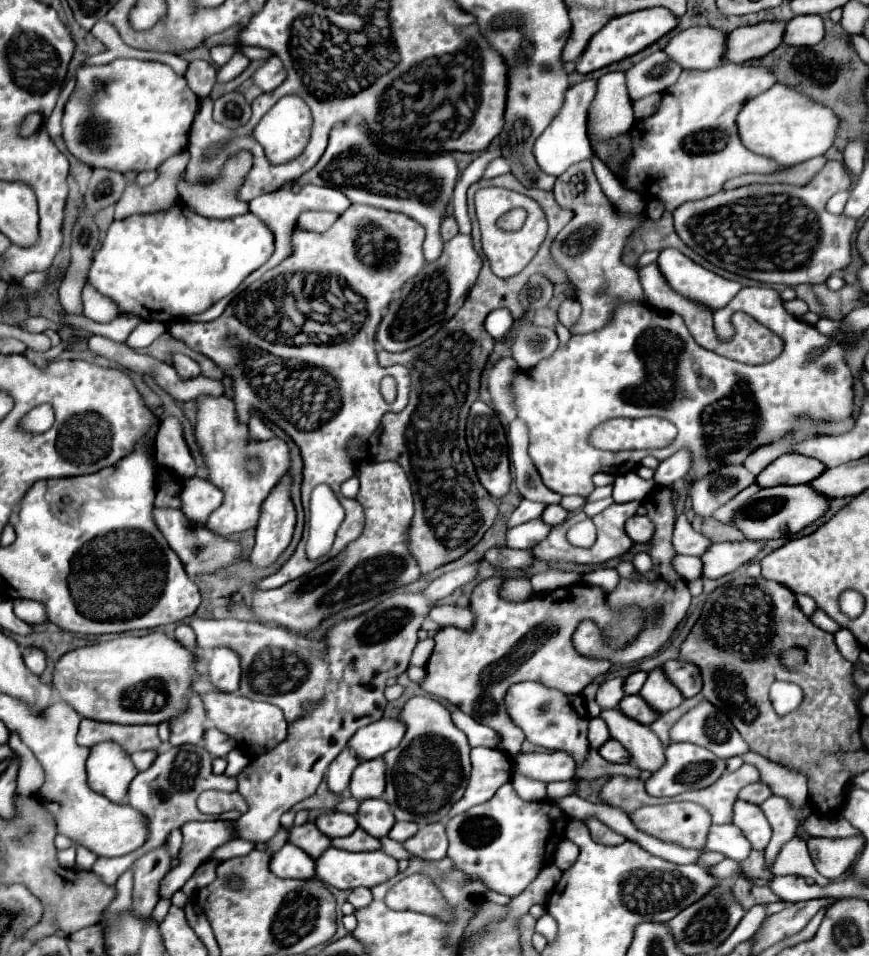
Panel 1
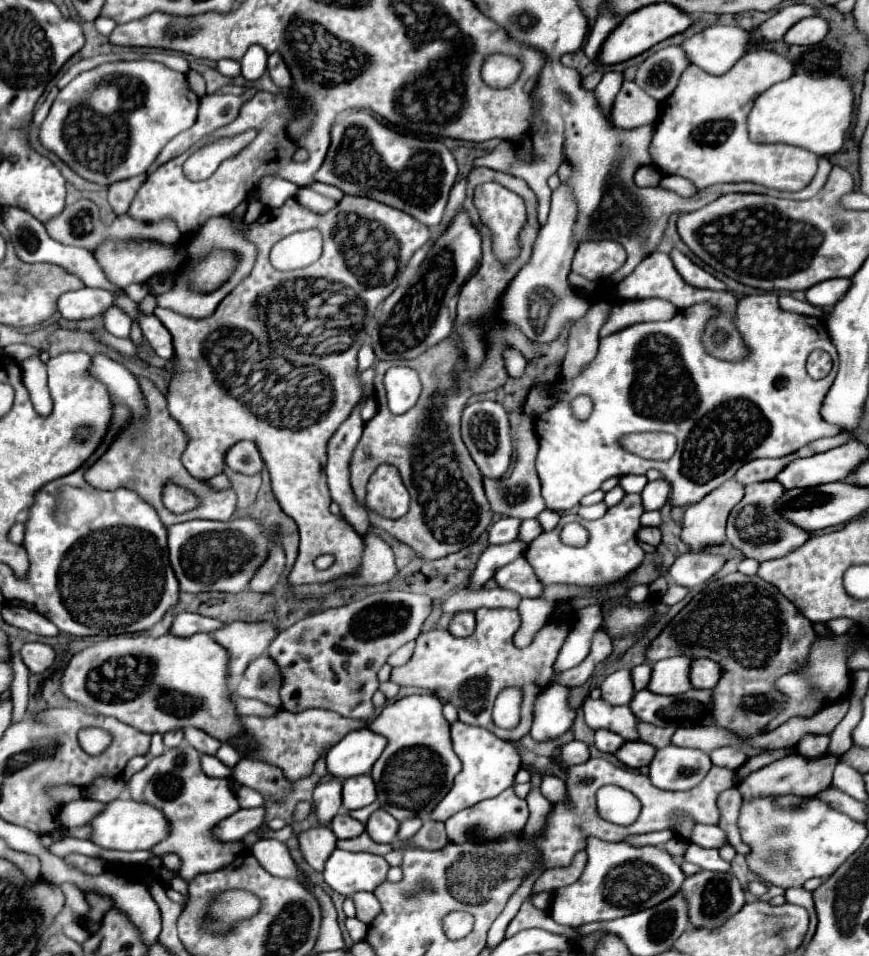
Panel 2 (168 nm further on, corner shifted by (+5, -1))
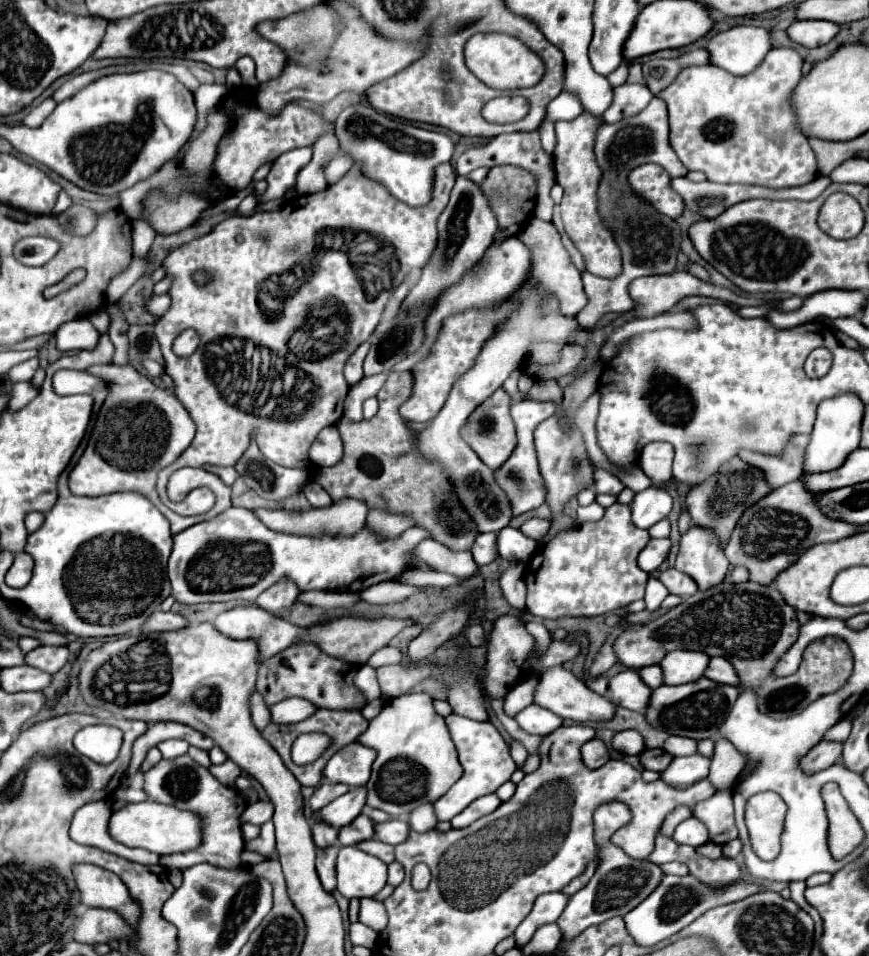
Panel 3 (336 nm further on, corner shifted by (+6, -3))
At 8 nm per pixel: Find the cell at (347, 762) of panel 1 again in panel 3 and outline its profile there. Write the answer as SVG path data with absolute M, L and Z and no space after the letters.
M315 823L313 825L313 839L315 839L315 845L325 849L325 847L331 847L331 845L339 845L337 843L337 829L325 825L325 823Z

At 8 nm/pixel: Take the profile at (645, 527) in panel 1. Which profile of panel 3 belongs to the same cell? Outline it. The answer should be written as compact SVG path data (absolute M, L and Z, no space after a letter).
M651 539L647 547L639 553L639 567L647 573L653 573L667 559L669 549L671 549L669 539Z

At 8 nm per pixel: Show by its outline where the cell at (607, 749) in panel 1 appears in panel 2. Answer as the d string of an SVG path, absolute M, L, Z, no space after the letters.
M626 741L626 745L622 745L622 749L618 749L616 759L622 761L626 767L642 767L642 765L650 765L652 757L654 757L656 749L648 743L642 743L642 741Z

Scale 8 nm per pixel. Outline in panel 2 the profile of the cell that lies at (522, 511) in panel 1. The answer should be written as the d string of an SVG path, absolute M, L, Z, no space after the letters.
M502 517L498 519L492 527L490 527L490 543L506 543L512 541L514 537L518 537L518 529L520 529L520 521L516 517Z

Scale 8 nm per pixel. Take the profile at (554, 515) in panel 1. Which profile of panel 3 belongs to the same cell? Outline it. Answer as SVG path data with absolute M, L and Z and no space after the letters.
M505 527L497 535L497 553L507 561L527 561L537 551L537 543L527 539L519 529Z

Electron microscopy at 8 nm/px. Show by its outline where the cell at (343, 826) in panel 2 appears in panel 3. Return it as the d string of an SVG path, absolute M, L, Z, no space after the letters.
M359 815L353 823L343 827L339 831L339 843L341 845L357 845L365 839L373 839L375 835L375 823L367 815Z

